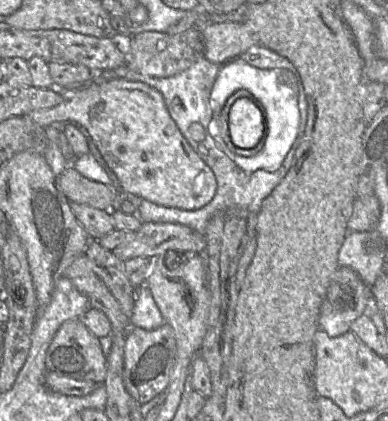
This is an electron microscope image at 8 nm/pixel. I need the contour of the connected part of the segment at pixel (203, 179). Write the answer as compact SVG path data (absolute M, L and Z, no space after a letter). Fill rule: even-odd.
M114 78L93 82L72 93L62 92L64 101L52 108L31 112L28 117L46 128L53 122L74 123L84 128L108 167L116 175L121 190L154 204L181 210L198 210L215 196L217 181L213 171L193 150L170 116L162 94L140 81Z

